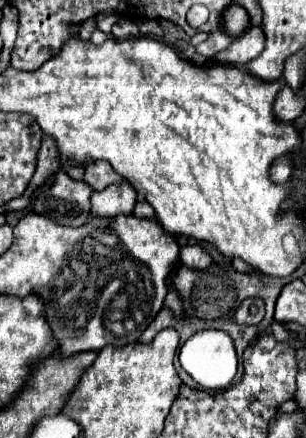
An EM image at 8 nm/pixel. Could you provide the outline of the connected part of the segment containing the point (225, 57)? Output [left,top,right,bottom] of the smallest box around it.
[213,27,265,65]

